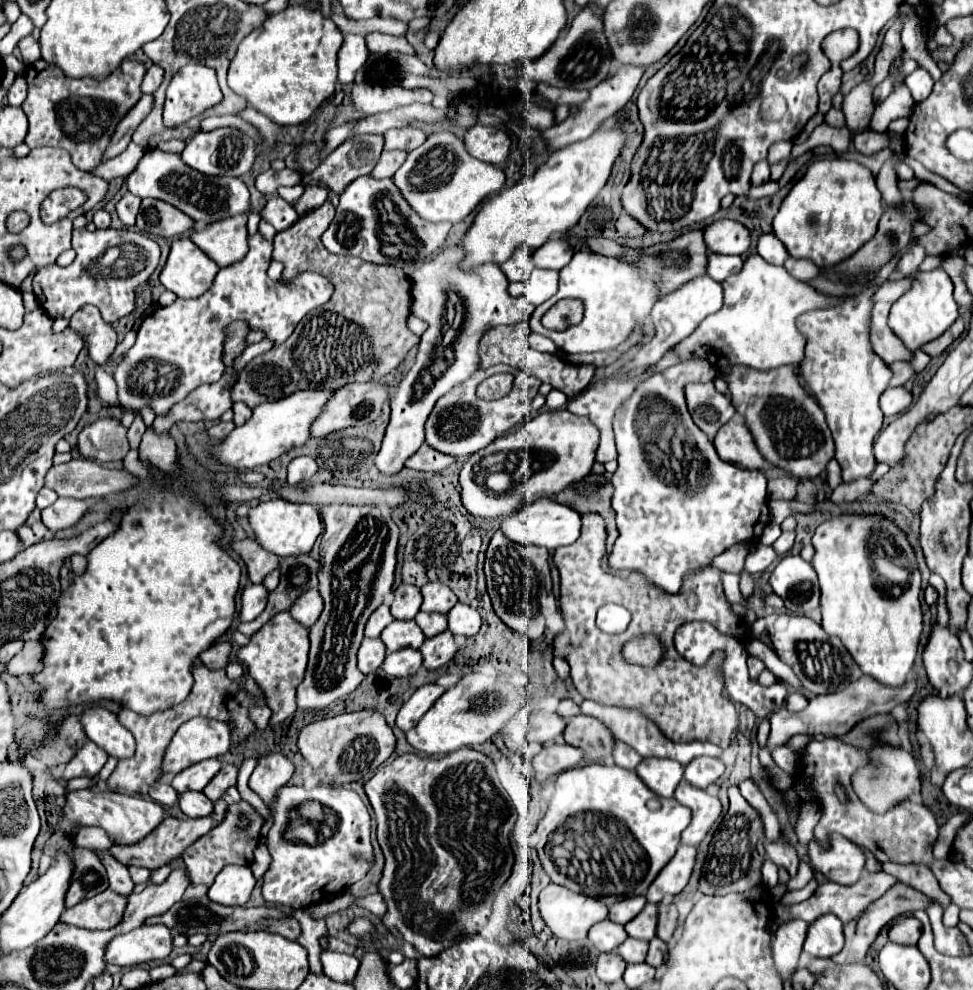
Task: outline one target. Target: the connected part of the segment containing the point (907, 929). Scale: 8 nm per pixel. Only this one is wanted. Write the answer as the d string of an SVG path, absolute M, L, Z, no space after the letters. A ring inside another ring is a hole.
M914 916L900 918L888 930L888 936L890 936L892 942L896 942L896 944L910 944L910 946L914 946L918 942L920 934L922 934L922 924Z

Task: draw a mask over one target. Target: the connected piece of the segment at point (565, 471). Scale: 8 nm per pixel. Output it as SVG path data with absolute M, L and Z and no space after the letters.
M566 408L560 410L542 410L538 416L528 420L520 430L510 436L514 444L508 448L520 450L520 448L534 448L542 452L542 472L530 474L530 478L524 478L518 482L518 492L522 498L518 498L518 504L532 502L540 496L556 496L560 490L568 488L574 482L580 482L592 472L594 464L594 452L598 446L598 430L586 416L574 416Z

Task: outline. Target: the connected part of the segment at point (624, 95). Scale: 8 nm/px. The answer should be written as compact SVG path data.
M632 64L620 66L620 68L614 72L614 76L608 76L604 82L600 82L596 88L590 90L590 98L580 106L580 112L578 112L574 118L566 118L560 126L548 128L546 132L542 132L542 136L548 138L554 148L564 148L564 146L568 146L568 144L572 144L572 142L578 142L578 140L588 138L588 136L598 128L598 124L600 124L604 118L616 114L618 110L622 110L622 108L626 106L626 102L632 98L634 90L636 90L636 86L638 86L642 74L644 74L644 66L632 66Z

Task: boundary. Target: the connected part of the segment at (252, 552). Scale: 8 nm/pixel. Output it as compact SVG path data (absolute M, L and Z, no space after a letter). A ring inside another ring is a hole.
M254 538L236 540L232 542L232 548L242 556L242 560L248 566L248 576L252 584L260 584L272 570L278 568L278 556L270 554L268 550L262 550L262 546L256 544Z

